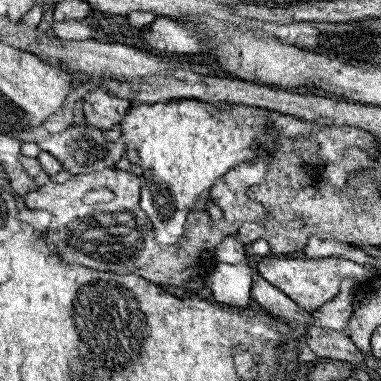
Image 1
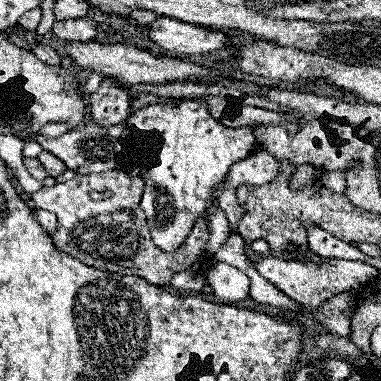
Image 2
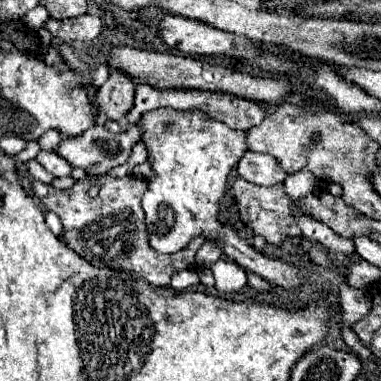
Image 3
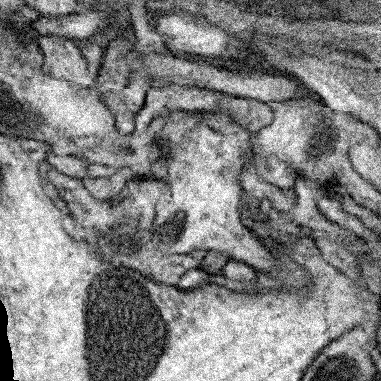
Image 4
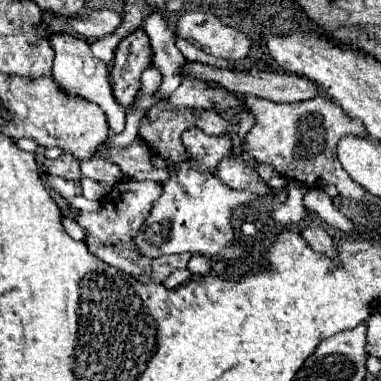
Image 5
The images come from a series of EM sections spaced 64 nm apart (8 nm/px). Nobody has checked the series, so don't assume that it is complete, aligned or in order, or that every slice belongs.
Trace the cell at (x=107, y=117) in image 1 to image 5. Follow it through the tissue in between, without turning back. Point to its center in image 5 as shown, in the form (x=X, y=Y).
(x=134, y=56)

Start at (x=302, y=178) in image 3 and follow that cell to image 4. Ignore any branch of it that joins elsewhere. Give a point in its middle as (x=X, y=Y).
(x=308, y=192)

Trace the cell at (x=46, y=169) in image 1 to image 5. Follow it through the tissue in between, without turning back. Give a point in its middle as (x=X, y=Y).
(x=67, y=166)

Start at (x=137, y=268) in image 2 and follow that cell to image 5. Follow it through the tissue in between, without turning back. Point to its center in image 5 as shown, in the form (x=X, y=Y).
(x=110, y=234)

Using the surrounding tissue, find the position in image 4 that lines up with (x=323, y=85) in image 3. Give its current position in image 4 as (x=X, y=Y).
(x=313, y=85)

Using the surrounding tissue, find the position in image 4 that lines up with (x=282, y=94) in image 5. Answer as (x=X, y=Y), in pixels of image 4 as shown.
(x=272, y=94)

